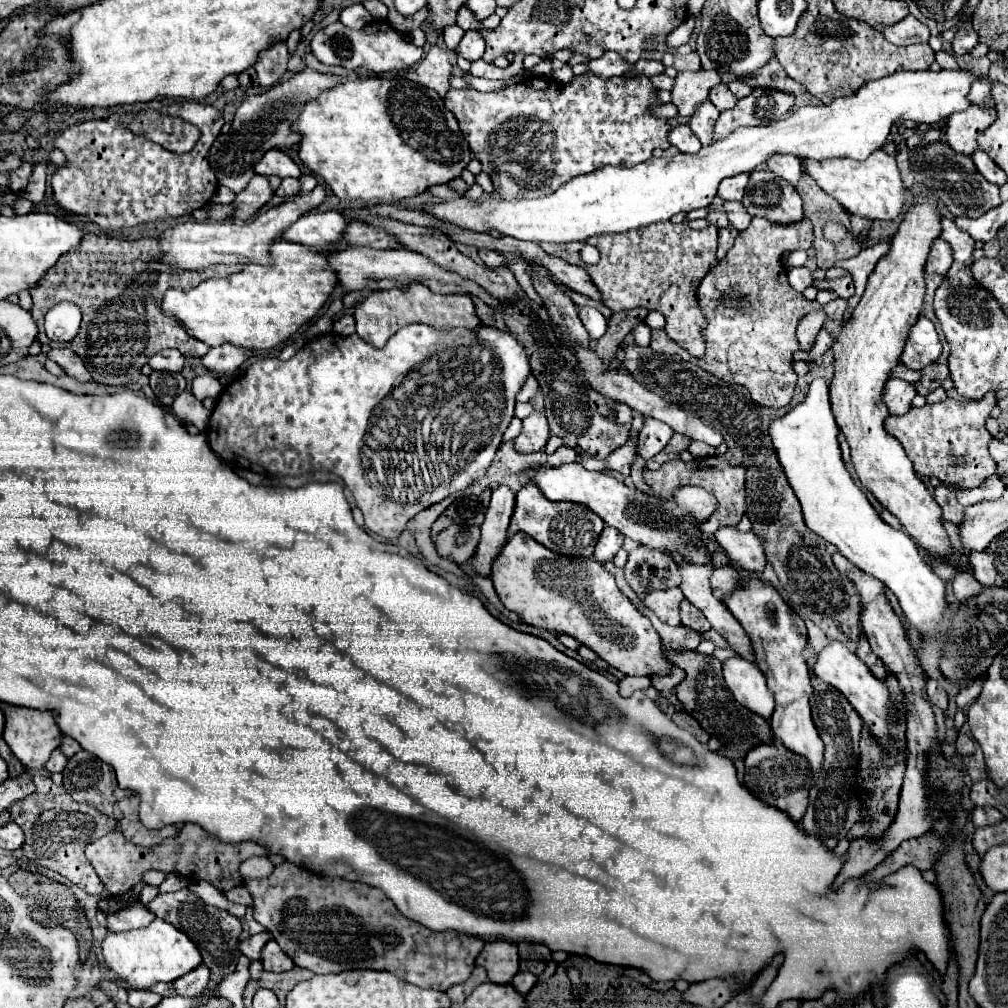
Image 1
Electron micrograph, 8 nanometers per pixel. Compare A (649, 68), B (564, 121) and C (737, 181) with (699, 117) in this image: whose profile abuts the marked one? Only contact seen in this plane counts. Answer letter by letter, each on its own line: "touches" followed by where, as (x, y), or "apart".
A: apart
B: apart
C: apart

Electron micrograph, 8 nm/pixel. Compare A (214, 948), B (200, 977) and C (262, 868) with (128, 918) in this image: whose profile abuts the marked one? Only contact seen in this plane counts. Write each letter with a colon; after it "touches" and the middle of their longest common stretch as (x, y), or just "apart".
A: touches (151, 911)
B: apart
C: apart

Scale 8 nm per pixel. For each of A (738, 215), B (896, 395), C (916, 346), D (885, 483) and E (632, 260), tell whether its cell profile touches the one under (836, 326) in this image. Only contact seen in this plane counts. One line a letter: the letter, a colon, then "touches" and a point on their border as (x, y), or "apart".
A: touches (748, 225)
B: apart
C: apart
D: touches (840, 332)
E: touches (703, 325)

